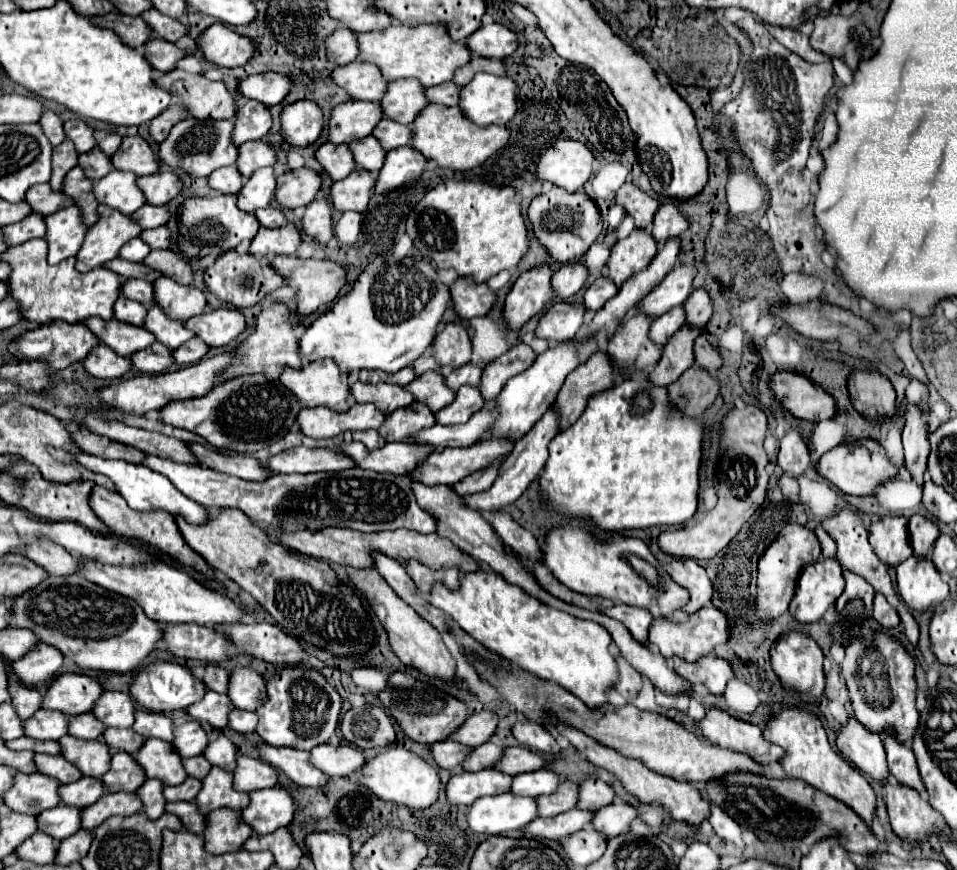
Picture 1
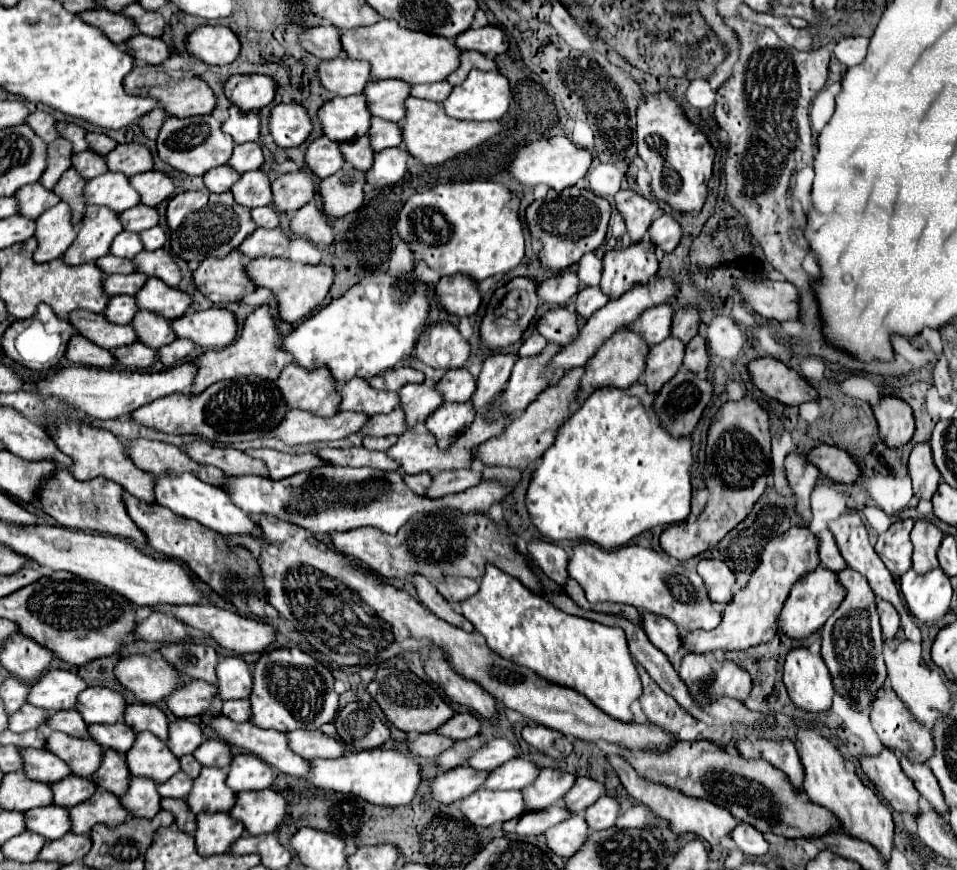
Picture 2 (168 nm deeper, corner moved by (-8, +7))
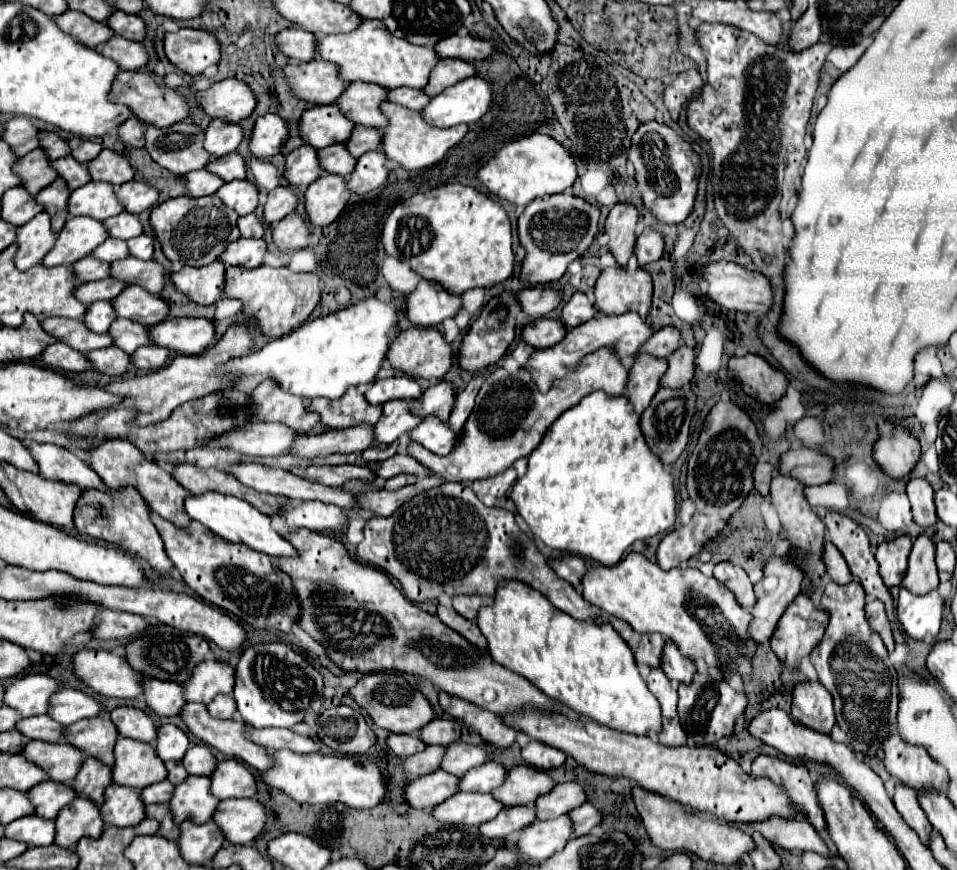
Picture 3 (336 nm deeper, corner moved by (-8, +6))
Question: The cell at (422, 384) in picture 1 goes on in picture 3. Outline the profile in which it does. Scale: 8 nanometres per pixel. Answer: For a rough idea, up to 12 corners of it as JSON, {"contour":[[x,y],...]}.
{"contour":[[390,400],[374,444],[392,444],[420,424],[406,400]]}

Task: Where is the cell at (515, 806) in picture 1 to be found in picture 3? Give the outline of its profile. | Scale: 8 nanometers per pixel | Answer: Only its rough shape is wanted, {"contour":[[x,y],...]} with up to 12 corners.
{"contour":[[456,792],[432,810],[442,824],[480,826],[504,806],[492,794]]}

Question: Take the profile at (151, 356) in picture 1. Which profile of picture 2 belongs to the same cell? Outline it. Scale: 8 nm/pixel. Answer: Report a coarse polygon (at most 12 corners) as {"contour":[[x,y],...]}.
{"contour":[[140,341],[116,349],[124,367],[148,369],[158,351]]}

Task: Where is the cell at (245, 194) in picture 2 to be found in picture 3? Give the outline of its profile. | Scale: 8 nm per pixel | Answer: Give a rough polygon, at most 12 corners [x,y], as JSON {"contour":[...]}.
{"contour":[[232,180],[216,196],[246,216],[258,206],[250,180]]}

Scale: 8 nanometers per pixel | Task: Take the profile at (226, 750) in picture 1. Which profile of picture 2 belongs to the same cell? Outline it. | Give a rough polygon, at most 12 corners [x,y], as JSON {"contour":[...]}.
{"contour":[[208,739],[194,751],[202,765],[228,769],[232,751],[222,739]]}

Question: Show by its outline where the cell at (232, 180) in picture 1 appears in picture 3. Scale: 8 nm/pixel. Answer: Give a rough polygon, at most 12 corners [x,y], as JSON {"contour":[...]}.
{"contour":[[208,170],[188,172],[188,196],[210,196],[224,184]]}

